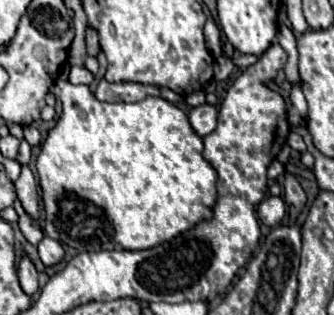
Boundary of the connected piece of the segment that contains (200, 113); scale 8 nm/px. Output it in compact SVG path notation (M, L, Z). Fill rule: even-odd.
M204 103L200 107L194 107L188 117L190 117L190 125L194 127L194 131L200 137L204 137L204 135L208 135L208 133L212 133L216 129L216 115L218 115L216 107Z

